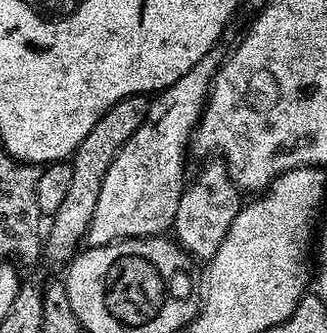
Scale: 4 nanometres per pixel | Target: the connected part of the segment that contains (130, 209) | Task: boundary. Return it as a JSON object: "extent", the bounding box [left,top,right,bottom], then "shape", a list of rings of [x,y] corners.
{"extent":[86,49,222,246],"shape":[[[214,49],[186,76],[174,80],[149,101],[146,120],[126,140],[126,144],[114,156],[106,180],[102,180],[102,192],[98,192],[98,204],[94,207],[94,220],[86,235],[88,246],[105,246],[120,242],[123,238],[154,238],[172,230],[172,221],[178,212],[178,200],[186,185],[184,157],[190,154],[192,135],[200,123],[200,113],[212,91],[212,81],[220,68],[222,54]]]}

